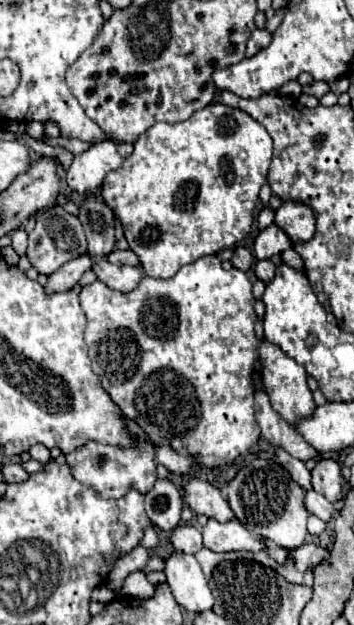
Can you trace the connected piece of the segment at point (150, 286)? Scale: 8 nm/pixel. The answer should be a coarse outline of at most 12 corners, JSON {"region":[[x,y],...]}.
{"region":[[232,250],[79,294],[91,370],[205,468],[259,442]]}

